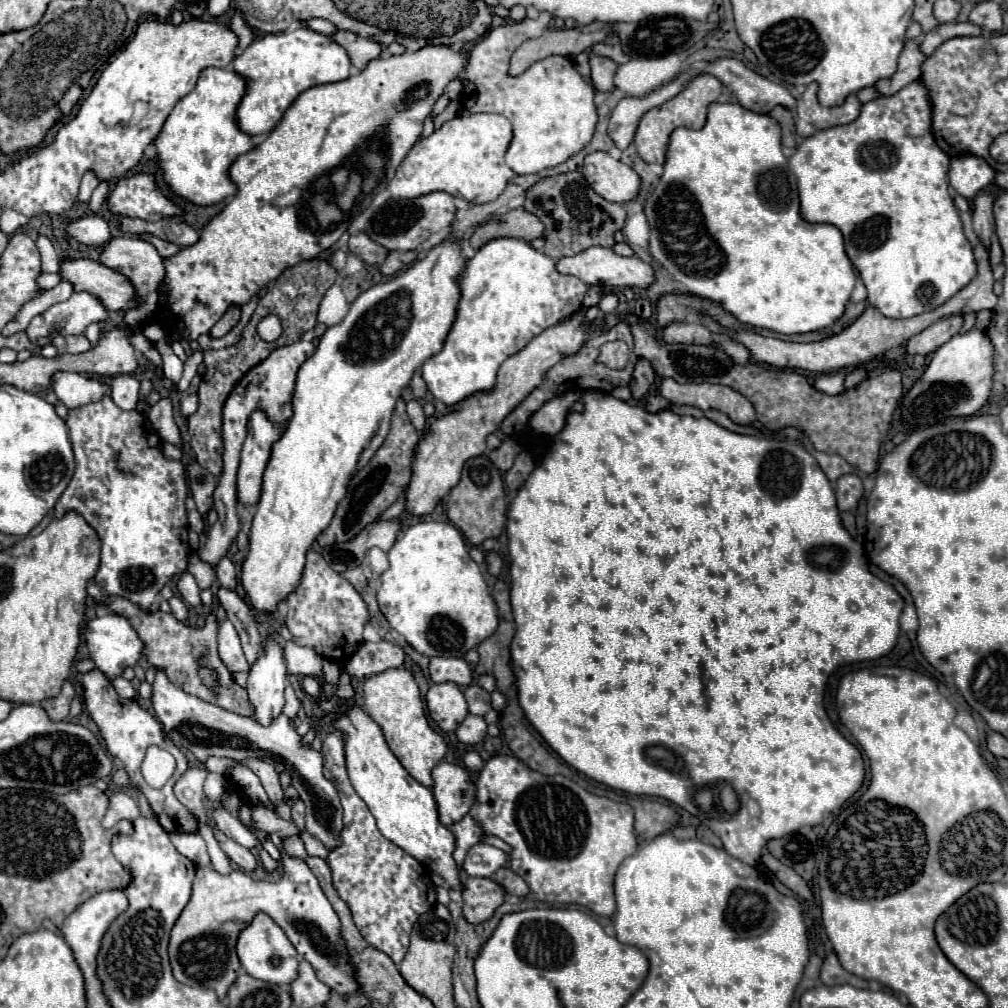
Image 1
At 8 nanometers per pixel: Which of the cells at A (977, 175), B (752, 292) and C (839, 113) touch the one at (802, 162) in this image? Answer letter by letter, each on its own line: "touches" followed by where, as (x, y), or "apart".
A: touches (947, 175)
B: touches (821, 222)
C: touches (839, 124)

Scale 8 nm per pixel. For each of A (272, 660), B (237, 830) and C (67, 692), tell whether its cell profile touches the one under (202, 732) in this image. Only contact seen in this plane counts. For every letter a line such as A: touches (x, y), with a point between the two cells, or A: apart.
A: touches (263, 724)
B: apart
C: apart

